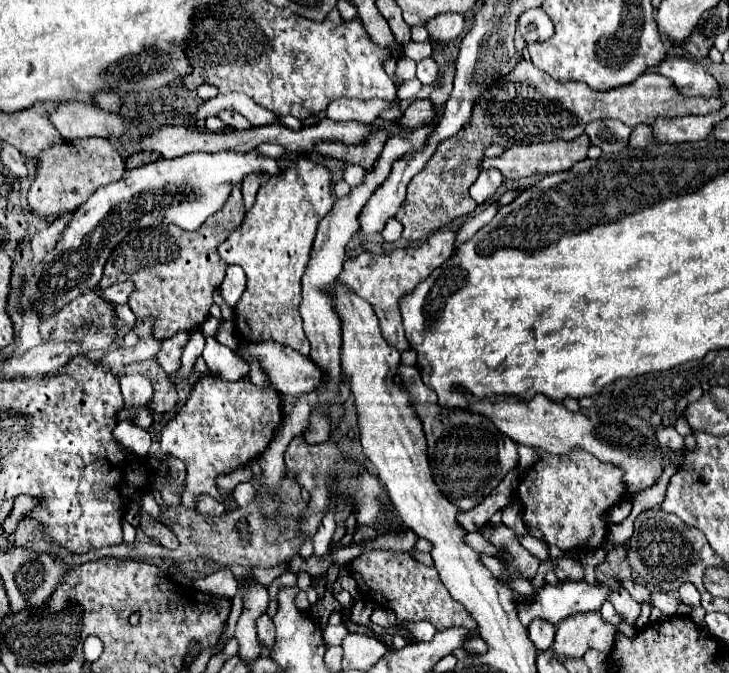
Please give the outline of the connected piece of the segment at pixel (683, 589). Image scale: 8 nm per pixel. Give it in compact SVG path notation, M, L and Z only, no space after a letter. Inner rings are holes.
M684 584L684 586L680 586L678 594L680 594L682 604L686 604L686 606L690 606L690 608L700 608L700 592L696 590L694 584Z

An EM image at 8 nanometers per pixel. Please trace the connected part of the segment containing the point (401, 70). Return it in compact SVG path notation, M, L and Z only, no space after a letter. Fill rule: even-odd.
M402 56L402 58L398 60L396 76L398 76L400 80L404 80L404 82L410 80L410 78L414 78L414 76L416 76L416 62L410 60L410 58L406 58L406 56Z

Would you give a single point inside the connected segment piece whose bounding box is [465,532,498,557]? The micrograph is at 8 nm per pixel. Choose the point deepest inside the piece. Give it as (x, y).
(473, 539)

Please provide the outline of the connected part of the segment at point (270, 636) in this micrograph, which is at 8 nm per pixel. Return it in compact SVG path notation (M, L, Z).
M262 614L256 620L256 628L258 628L258 638L264 642L266 648L272 648L272 640L274 640L274 624L272 618L268 614Z

